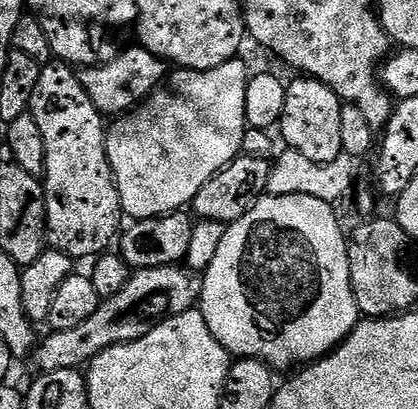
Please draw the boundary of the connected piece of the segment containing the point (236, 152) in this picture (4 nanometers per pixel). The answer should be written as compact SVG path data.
M241 58L228 60L215 70L174 73L143 106L114 119L105 133L121 211L126 217L133 216L129 218L134 221L165 216L192 205L205 183L243 152L241 143L247 131L245 91L251 76L245 73Z

